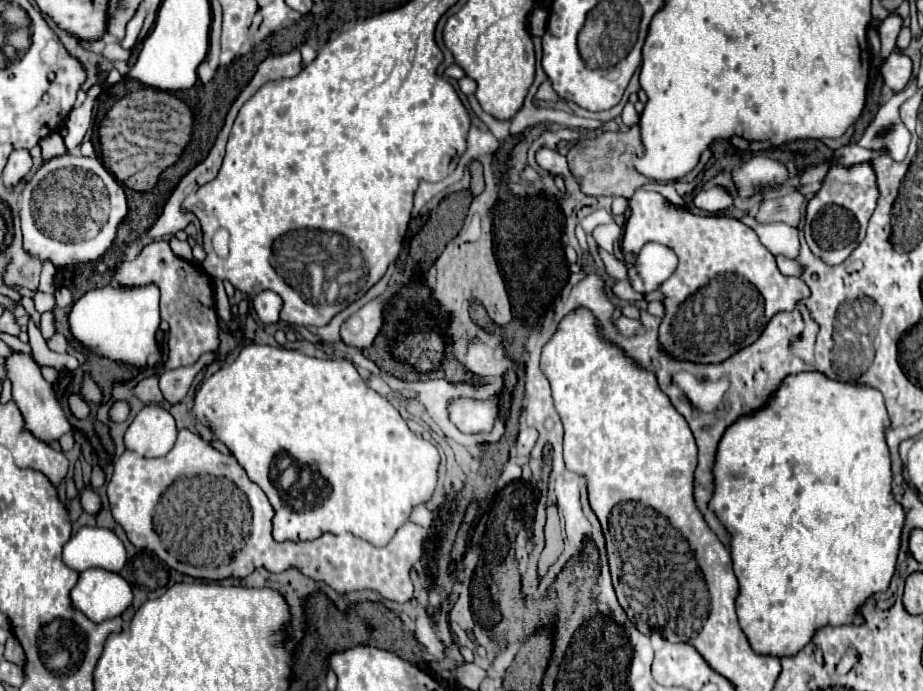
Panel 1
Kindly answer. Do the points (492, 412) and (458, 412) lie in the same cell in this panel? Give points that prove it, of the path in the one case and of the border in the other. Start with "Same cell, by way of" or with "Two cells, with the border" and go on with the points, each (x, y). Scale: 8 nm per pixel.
Same cell, by way of (475, 412)

